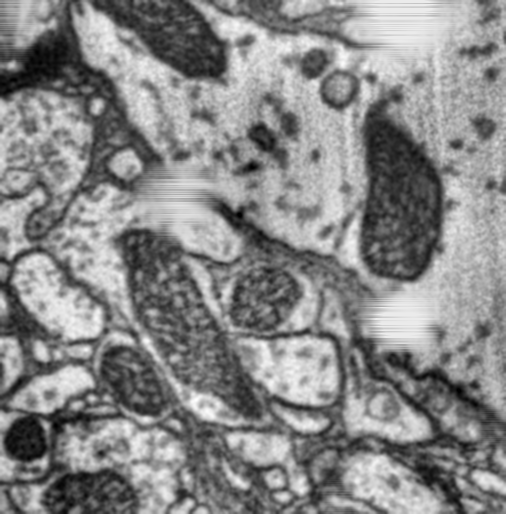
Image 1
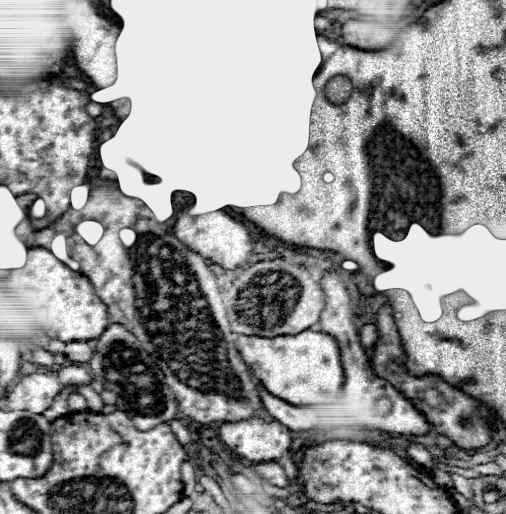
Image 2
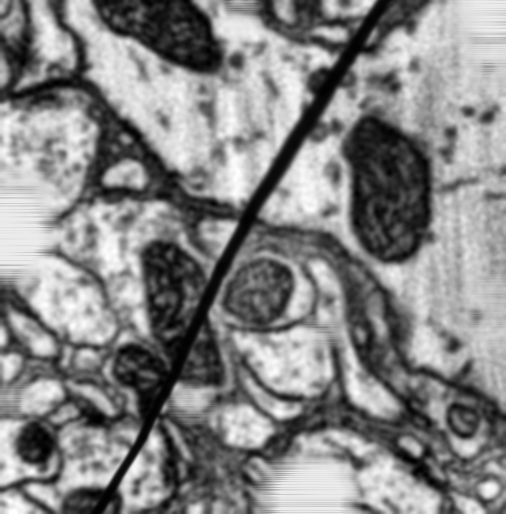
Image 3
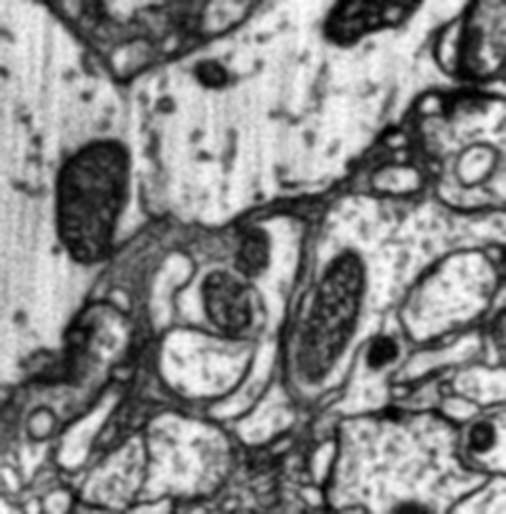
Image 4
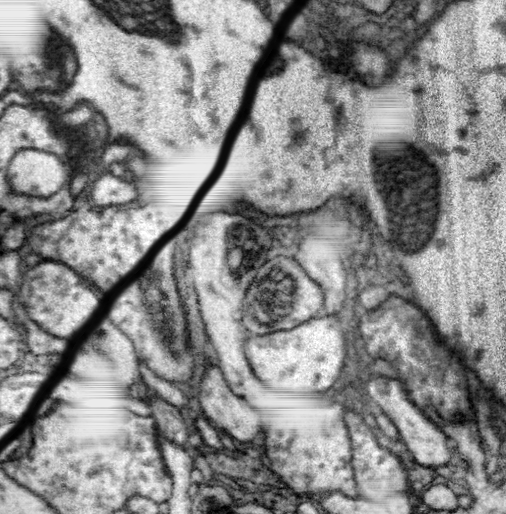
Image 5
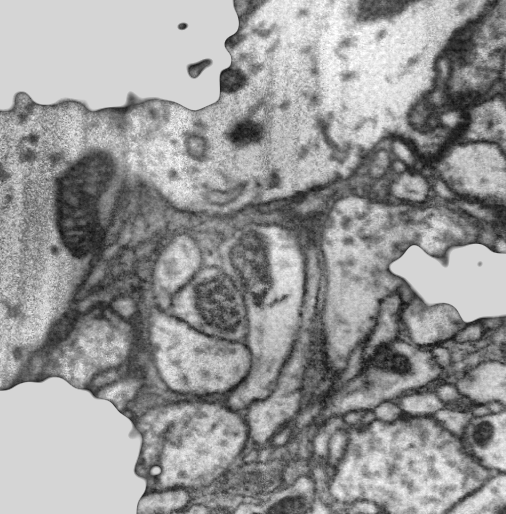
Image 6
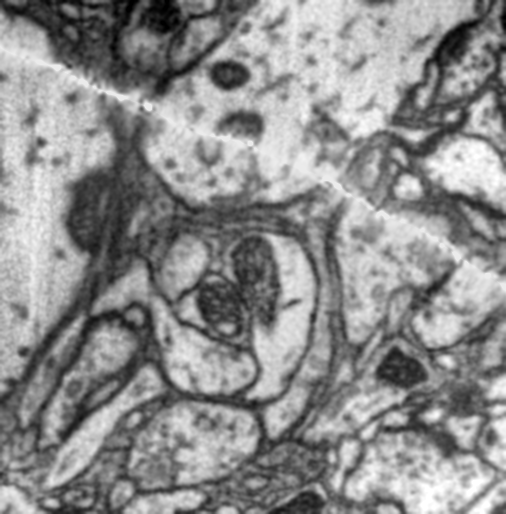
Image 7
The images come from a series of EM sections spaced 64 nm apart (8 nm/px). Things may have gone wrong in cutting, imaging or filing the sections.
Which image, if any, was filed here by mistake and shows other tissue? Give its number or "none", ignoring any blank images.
none

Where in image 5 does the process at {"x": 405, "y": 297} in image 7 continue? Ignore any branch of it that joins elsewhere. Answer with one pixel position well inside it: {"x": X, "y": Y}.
{"x": 105, "y": 338}

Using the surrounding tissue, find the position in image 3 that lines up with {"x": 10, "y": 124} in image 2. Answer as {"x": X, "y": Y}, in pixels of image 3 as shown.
{"x": 16, "y": 128}

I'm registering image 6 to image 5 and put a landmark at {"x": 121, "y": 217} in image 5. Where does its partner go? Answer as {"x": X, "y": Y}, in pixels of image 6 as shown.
{"x": 395, "y": 209}

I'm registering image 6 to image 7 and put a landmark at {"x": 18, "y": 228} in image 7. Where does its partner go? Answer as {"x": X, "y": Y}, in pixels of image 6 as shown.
{"x": 11, "y": 224}

